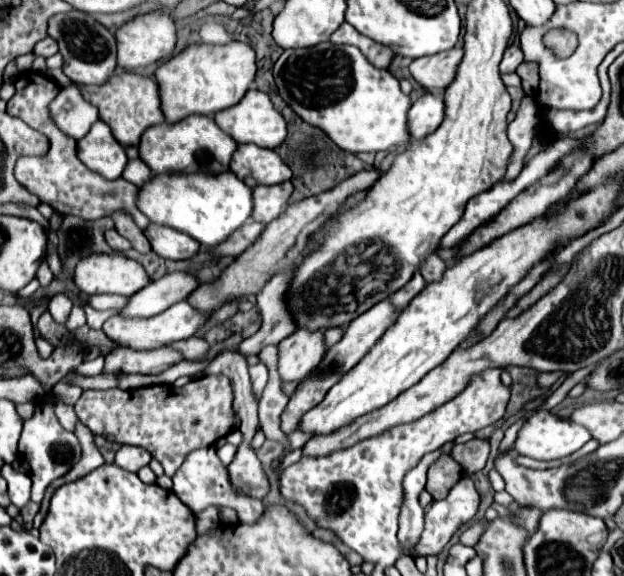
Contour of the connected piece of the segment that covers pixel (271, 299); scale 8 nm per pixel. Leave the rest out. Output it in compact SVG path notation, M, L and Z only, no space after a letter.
M289 272L275 274L263 290L257 294L257 304L263 316L263 326L259 332L239 344L239 354L249 356L249 354L259 354L259 350L267 342L281 342L287 338L293 330L295 324L291 322L291 314L287 314L287 304L285 304L285 290L289 284Z

